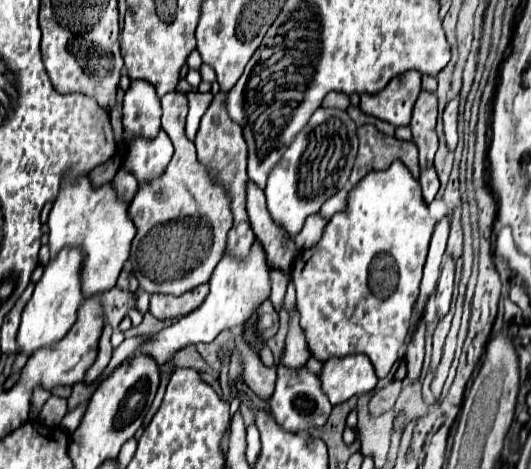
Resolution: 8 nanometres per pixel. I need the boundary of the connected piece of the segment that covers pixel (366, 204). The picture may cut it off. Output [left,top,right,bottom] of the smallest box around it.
[292,161,436,377]

